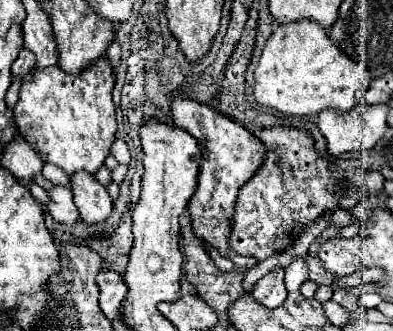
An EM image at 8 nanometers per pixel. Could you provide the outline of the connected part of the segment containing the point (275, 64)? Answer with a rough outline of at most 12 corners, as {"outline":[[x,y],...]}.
{"outline":[[281,24],[265,42],[253,96],[291,116],[347,112],[367,68],[329,30]]}

